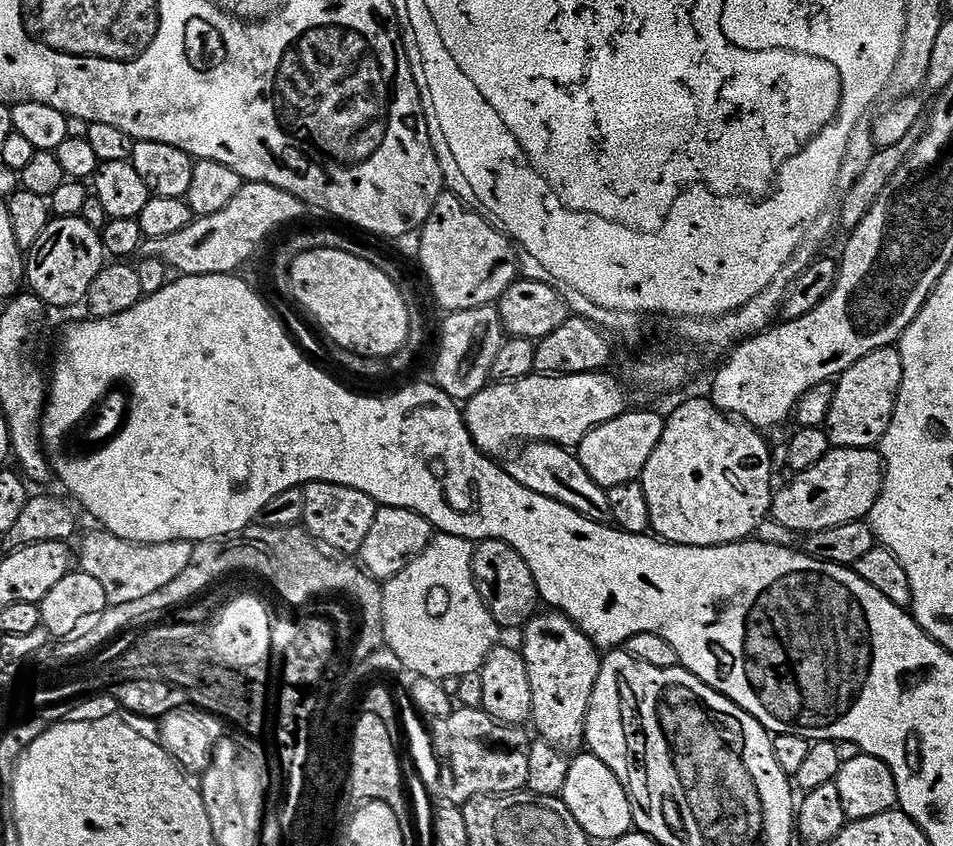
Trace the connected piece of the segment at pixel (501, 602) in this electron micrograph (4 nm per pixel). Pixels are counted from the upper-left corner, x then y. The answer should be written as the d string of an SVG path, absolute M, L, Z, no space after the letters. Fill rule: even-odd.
M485 540L475 545L472 554L472 578L488 613L501 629L523 625L533 615L532 603L537 603L536 579L526 562L501 540Z

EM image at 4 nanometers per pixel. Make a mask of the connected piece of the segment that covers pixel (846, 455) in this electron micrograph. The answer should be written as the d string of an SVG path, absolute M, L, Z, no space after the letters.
M832 448L822 458L822 462L814 462L810 470L797 472L793 480L784 489L777 491L772 498L771 519L777 520L786 530L794 530L801 534L825 532L834 526L846 526L855 520L864 520L880 496L882 483L882 457L879 451L870 448Z

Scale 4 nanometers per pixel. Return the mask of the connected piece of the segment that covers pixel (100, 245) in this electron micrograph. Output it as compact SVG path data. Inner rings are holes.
M83 215L53 219L44 232L40 260L26 268L26 284L49 309L68 308L92 291L100 271L106 267L106 253L101 233L89 226Z

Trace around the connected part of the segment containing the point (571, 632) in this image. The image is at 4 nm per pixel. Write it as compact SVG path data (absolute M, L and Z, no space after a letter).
M563 614L533 615L523 625L522 655L530 674L532 716L540 727L539 735L559 752L576 754L585 747L585 722L590 698L600 673L602 656L597 645L585 636L575 620Z

